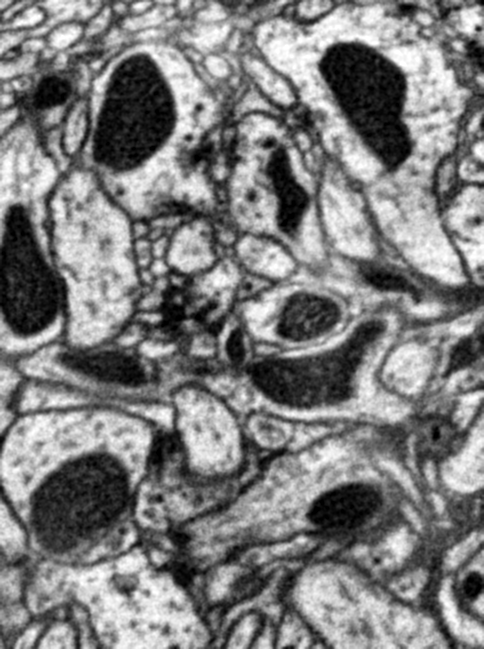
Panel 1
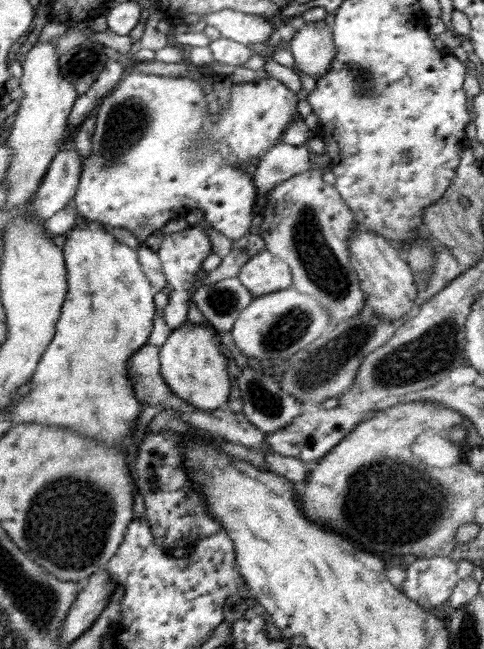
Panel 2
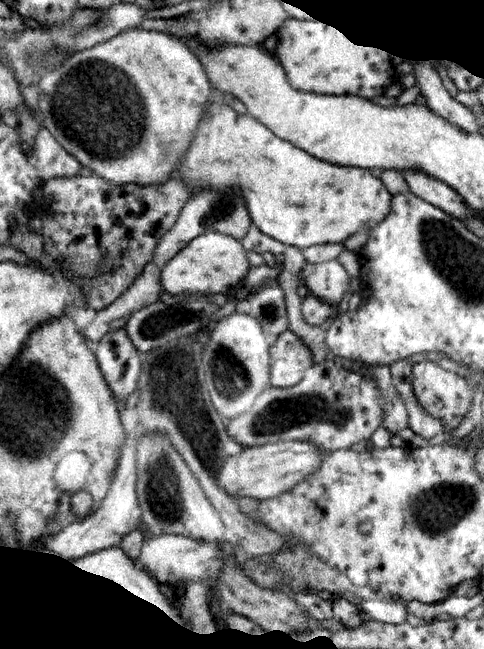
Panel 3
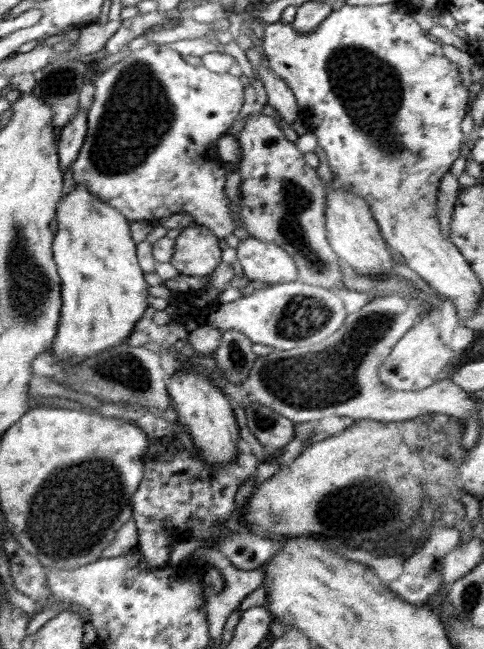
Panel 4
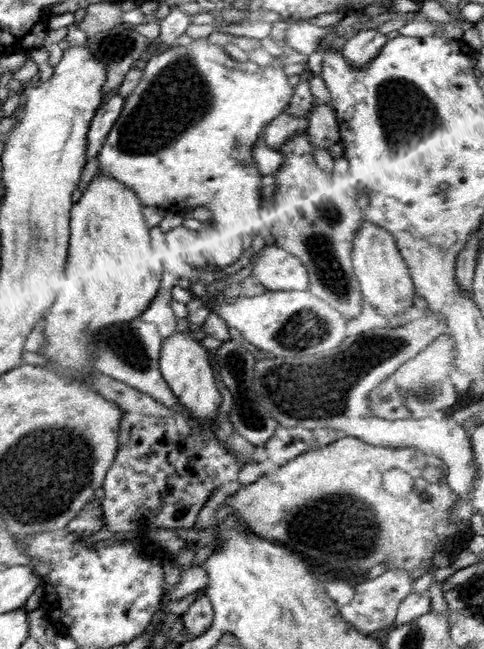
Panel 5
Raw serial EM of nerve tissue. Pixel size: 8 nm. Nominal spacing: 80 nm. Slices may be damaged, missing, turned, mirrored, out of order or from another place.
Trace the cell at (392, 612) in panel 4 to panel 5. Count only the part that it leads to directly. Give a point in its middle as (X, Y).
(262, 593)

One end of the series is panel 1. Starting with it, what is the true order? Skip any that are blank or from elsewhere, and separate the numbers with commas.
1, 4, 5, 3, 2

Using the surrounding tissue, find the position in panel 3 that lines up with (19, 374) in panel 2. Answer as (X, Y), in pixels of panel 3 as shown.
(252, 96)

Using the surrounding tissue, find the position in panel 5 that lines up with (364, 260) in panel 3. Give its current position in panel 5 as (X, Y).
(166, 208)

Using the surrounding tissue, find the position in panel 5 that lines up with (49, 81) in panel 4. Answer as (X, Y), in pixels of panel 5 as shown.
(98, 49)

